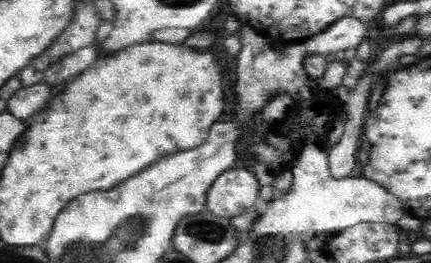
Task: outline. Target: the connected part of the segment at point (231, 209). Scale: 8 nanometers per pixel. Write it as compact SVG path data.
M252 169L223 171L207 191L206 209L217 217L241 215L253 208L260 187Z

